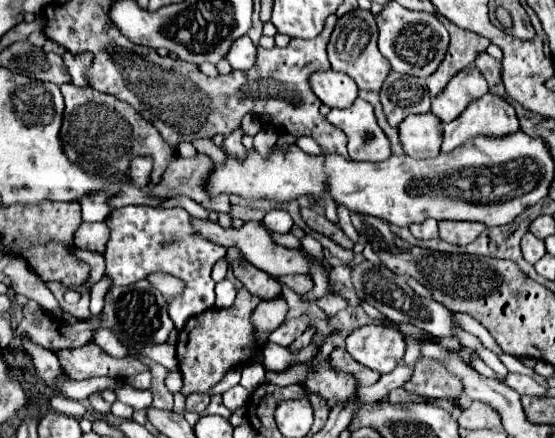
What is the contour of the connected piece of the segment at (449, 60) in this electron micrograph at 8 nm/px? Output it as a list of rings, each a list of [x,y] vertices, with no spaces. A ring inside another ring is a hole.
[[[444,20],[442,24],[450,32],[450,46],[438,70],[432,76],[428,76],[428,88],[432,96],[436,96],[436,92],[442,92],[456,72],[470,66],[476,60],[476,56],[486,52],[486,48],[490,46],[490,40],[474,36],[474,32],[462,30],[458,26],[452,26],[448,20]]]

